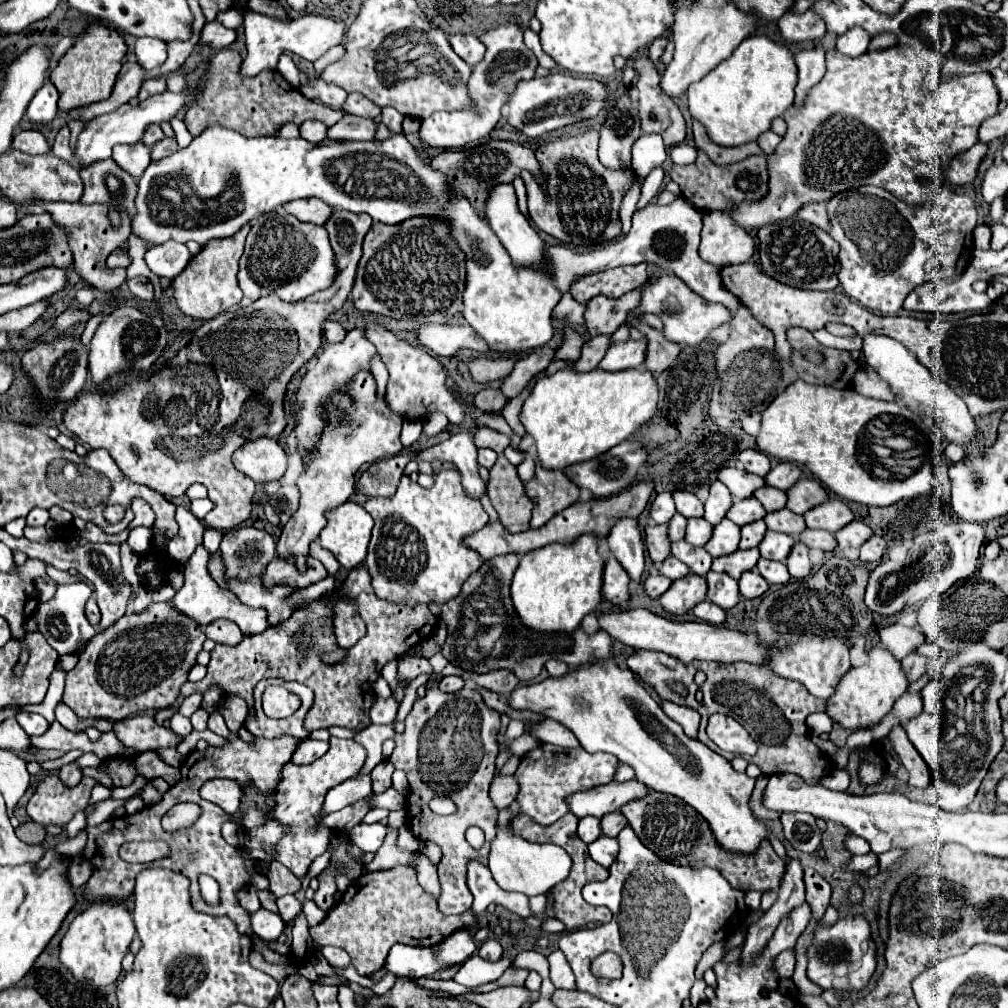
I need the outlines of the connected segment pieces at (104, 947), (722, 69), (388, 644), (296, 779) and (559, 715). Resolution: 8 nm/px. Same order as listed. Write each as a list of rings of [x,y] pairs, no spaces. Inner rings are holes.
[[[93,902],[79,914],[59,944],[59,962],[73,974],[77,982],[87,982],[93,988],[107,988],[115,984],[123,972],[121,962],[129,952],[135,936],[133,916],[119,902]]]
[[[767,36],[745,38],[733,54],[687,90],[689,114],[701,122],[707,136],[719,146],[741,146],[757,140],[771,128],[773,118],[793,104],[795,62],[793,54]]]
[[[353,568],[347,580],[333,590],[333,594],[325,594],[319,600],[309,602],[303,608],[297,608],[287,620],[277,626],[269,626],[261,634],[245,634],[243,640],[235,646],[215,644],[211,650],[211,660],[207,664],[207,676],[199,682],[187,682],[181,686],[183,696],[191,696],[193,692],[205,694],[213,686],[223,688],[223,696],[239,696],[249,706],[249,718],[255,716],[251,684],[257,684],[263,678],[283,678],[305,684],[313,690],[315,700],[309,712],[305,714],[303,726],[305,730],[343,726],[349,730],[357,730],[359,726],[367,726],[369,710],[375,702],[373,684],[377,682],[383,664],[393,658],[401,658],[413,644],[427,640],[435,626],[437,618],[429,612],[425,604],[415,608],[399,608],[395,604],[387,604],[379,600],[371,588],[371,578],[367,576],[367,568]],[[335,596],[335,600],[331,600]],[[341,598],[353,600],[357,612],[367,624],[367,634],[351,648],[345,650],[345,658],[337,664],[327,664],[321,660],[323,652],[339,650],[335,640],[333,626],[333,602]]]
[[[331,736],[329,750],[321,758],[317,758],[313,764],[307,764],[307,766],[285,764],[283,780],[279,782],[279,788],[275,790],[277,806],[273,808],[273,814],[271,812],[247,812],[247,816],[243,820],[243,828],[257,826],[257,824],[265,822],[271,816],[281,820],[283,824],[295,826],[273,848],[279,850],[275,860],[285,864],[297,878],[303,878],[307,874],[311,862],[317,856],[325,854],[325,850],[327,850],[327,836],[331,834],[331,830],[329,828],[319,828],[317,830],[317,820],[319,820],[319,810],[323,806],[323,798],[325,798],[329,788],[341,784],[343,780],[353,778],[355,772],[359,772],[359,768],[363,766],[363,756],[365,756],[363,748],[359,744],[355,744],[353,740],[341,740],[341,738]]]
[[[601,662],[591,666],[581,666],[573,674],[565,674],[563,678],[545,678],[541,684],[529,684],[519,686],[511,694],[507,694],[507,706],[513,710],[529,710],[533,714],[543,714],[547,718],[557,720],[559,724],[567,726],[581,746],[587,752],[607,752],[617,756],[623,764],[629,764],[637,780],[651,786],[653,790],[679,796],[689,806],[697,808],[697,812],[711,824],[711,830],[715,832],[715,838],[719,844],[731,852],[753,852],[759,848],[759,842],[763,838],[769,838],[776,853],[781,858],[787,858],[786,851],[778,840],[755,816],[749,808],[749,796],[755,788],[755,778],[749,778],[747,774],[737,774],[731,764],[713,752],[709,746],[705,746],[699,740],[691,740],[679,724],[675,724],[671,718],[667,718],[661,710],[661,706],[651,698],[651,694],[635,680],[635,674],[627,668],[619,668],[615,662]]]

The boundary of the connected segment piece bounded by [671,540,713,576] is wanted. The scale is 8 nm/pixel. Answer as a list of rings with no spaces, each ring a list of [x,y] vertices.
[[[679,540],[679,542],[673,542],[671,544],[671,554],[681,560],[683,564],[687,564],[687,568],[691,568],[691,572],[699,574],[699,576],[705,576],[711,568],[711,556],[703,550],[703,548],[697,548],[697,546],[691,546],[689,542],[685,540]]]

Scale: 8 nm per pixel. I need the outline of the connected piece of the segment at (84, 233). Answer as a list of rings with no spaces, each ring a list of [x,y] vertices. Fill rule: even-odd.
[[[43,202],[41,208],[45,212],[49,212],[59,226],[67,228],[69,244],[71,244],[71,250],[73,250],[73,256],[75,256],[73,268],[87,284],[91,284],[93,288],[97,288],[101,292],[109,292],[109,290],[113,290],[113,288],[117,288],[125,282],[125,268],[109,270],[105,266],[105,258],[113,250],[117,250],[119,244],[123,244],[131,234],[131,224],[127,222],[127,216],[121,210],[119,210],[119,214],[121,214],[123,224],[121,224],[119,230],[113,230],[109,220],[107,220],[109,206],[101,206],[101,204],[85,206],[85,204],[79,204],[79,202],[75,202],[75,204],[69,204],[69,202]]]

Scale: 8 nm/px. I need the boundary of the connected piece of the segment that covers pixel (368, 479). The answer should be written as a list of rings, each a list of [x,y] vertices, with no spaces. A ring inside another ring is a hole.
[[[391,456],[385,460],[373,462],[369,468],[365,468],[355,484],[355,492],[367,498],[373,496],[391,496],[395,494],[395,488],[403,476],[403,470],[409,460],[415,456]]]

